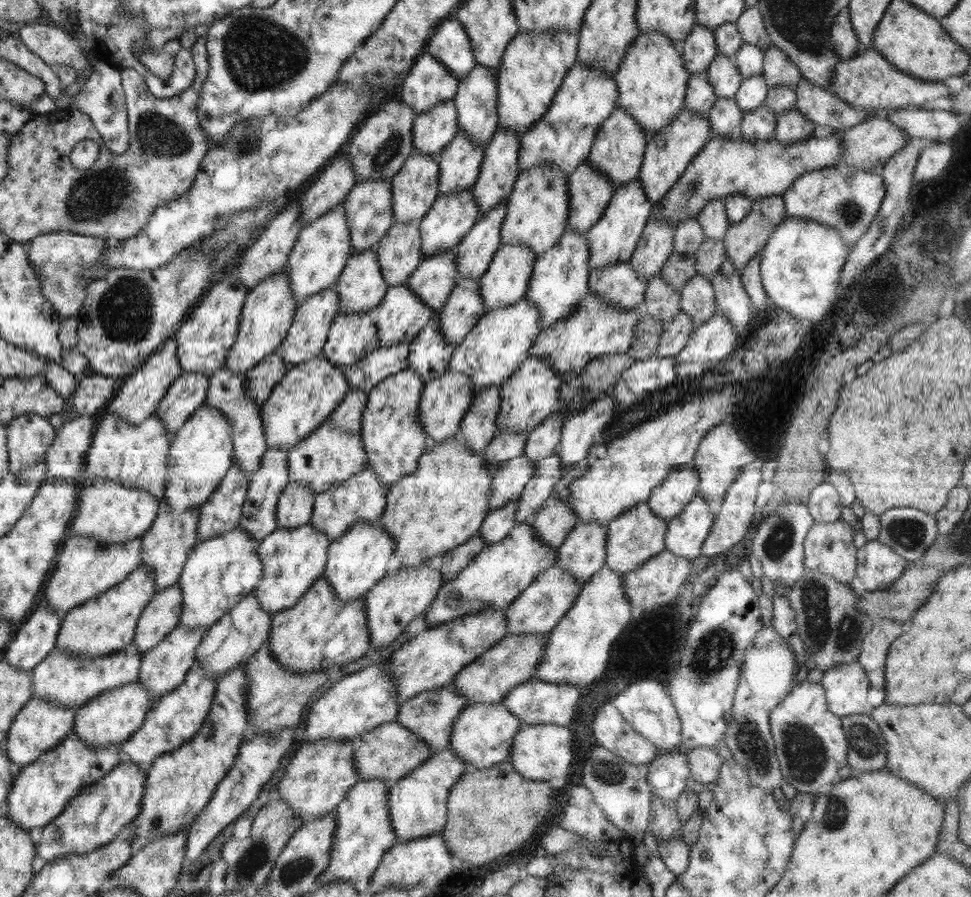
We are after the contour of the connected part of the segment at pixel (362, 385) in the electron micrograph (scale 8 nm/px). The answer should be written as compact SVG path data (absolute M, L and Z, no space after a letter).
M412 341L401 342L394 346L378 347L366 354L355 365L342 367L350 389L371 391L376 384L383 382L388 376L406 369Z

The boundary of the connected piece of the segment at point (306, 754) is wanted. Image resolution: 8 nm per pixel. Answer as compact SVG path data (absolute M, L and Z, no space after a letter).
M319 738L314 742L303 742L276 786L280 800L285 800L295 815L304 822L332 812L359 780L353 762L354 753L355 746L352 738L348 740Z

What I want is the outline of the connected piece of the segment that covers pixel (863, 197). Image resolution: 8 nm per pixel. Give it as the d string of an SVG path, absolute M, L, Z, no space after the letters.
M842 162L801 174L784 192L788 217L816 221L837 230L848 248L869 229L885 197L885 182L879 171L860 170Z

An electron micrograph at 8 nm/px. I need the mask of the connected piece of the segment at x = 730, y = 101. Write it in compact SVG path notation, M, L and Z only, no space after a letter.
M735 97L717 98L707 115L712 136L730 137L740 126L743 114Z

